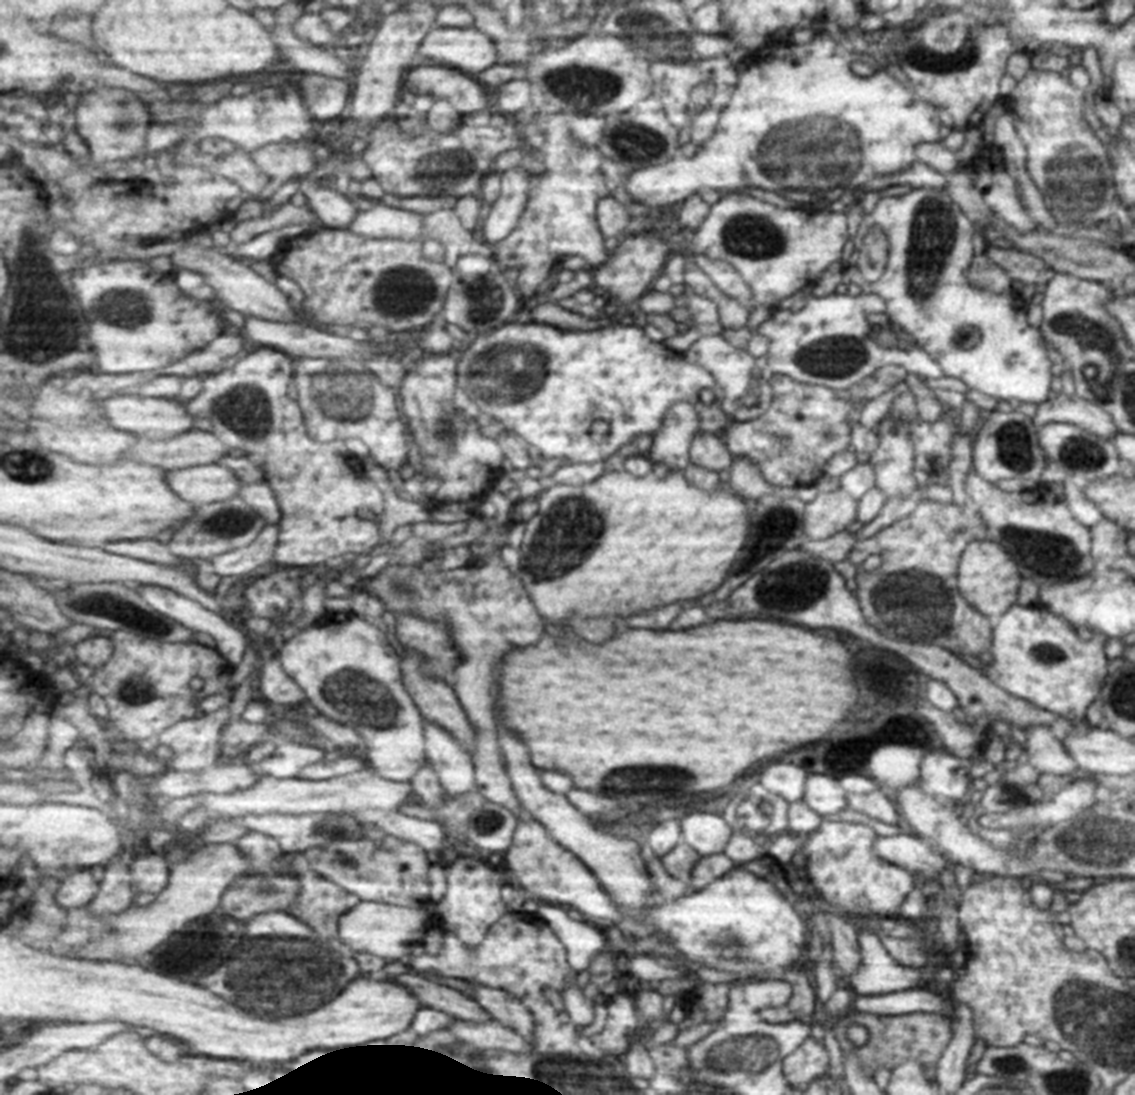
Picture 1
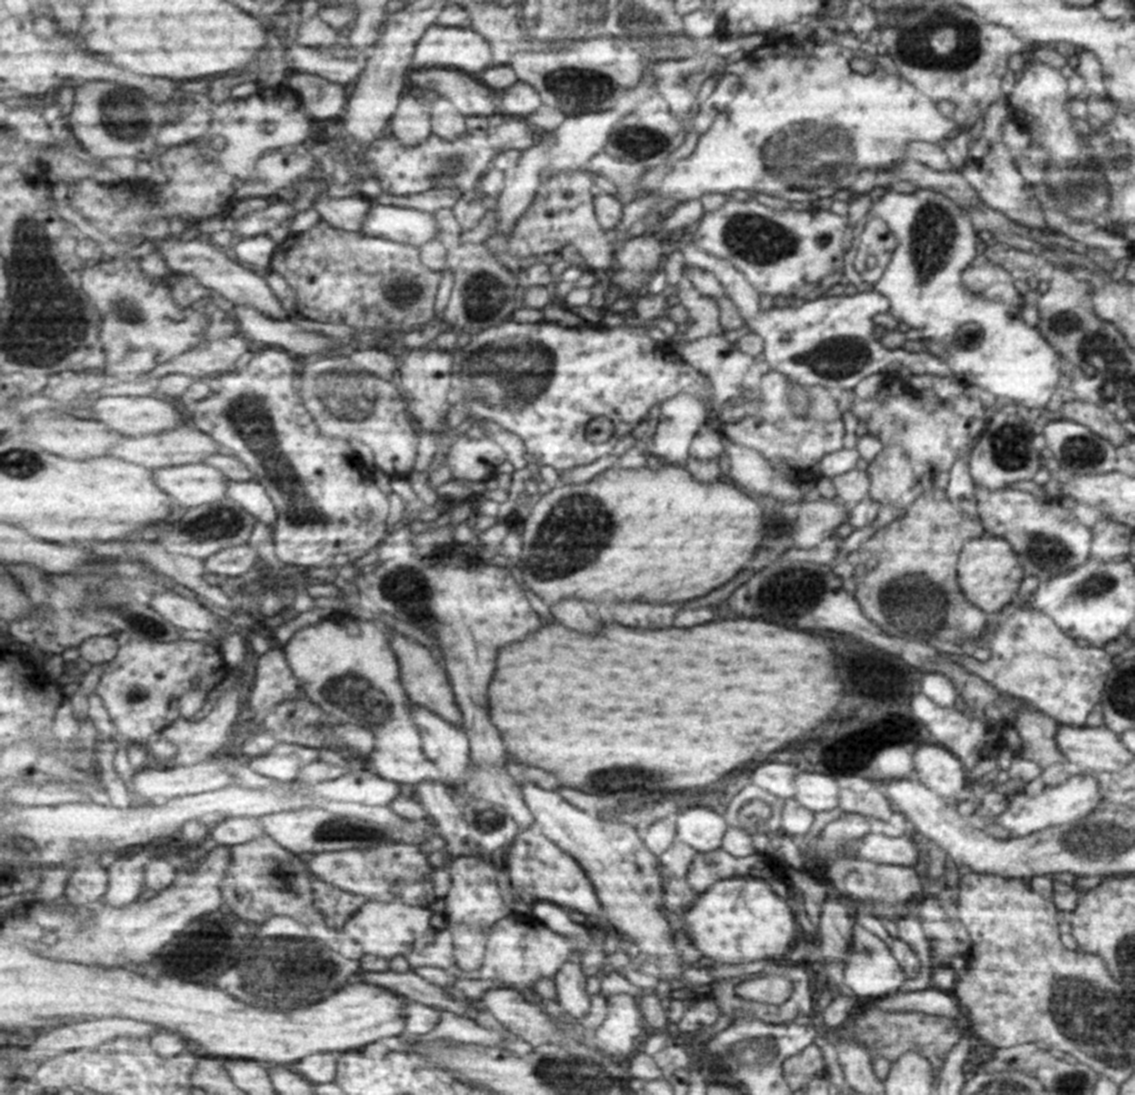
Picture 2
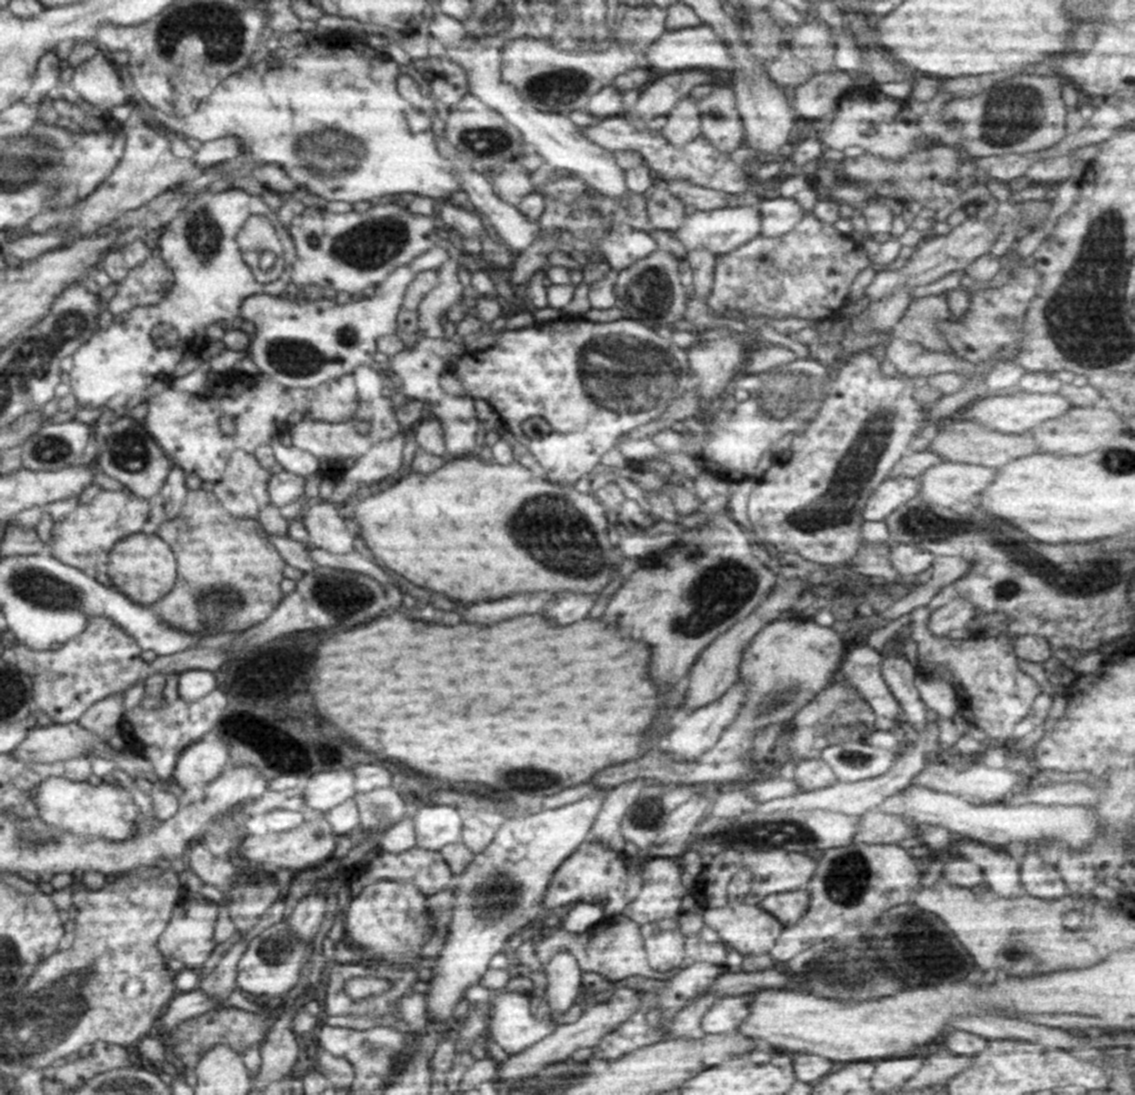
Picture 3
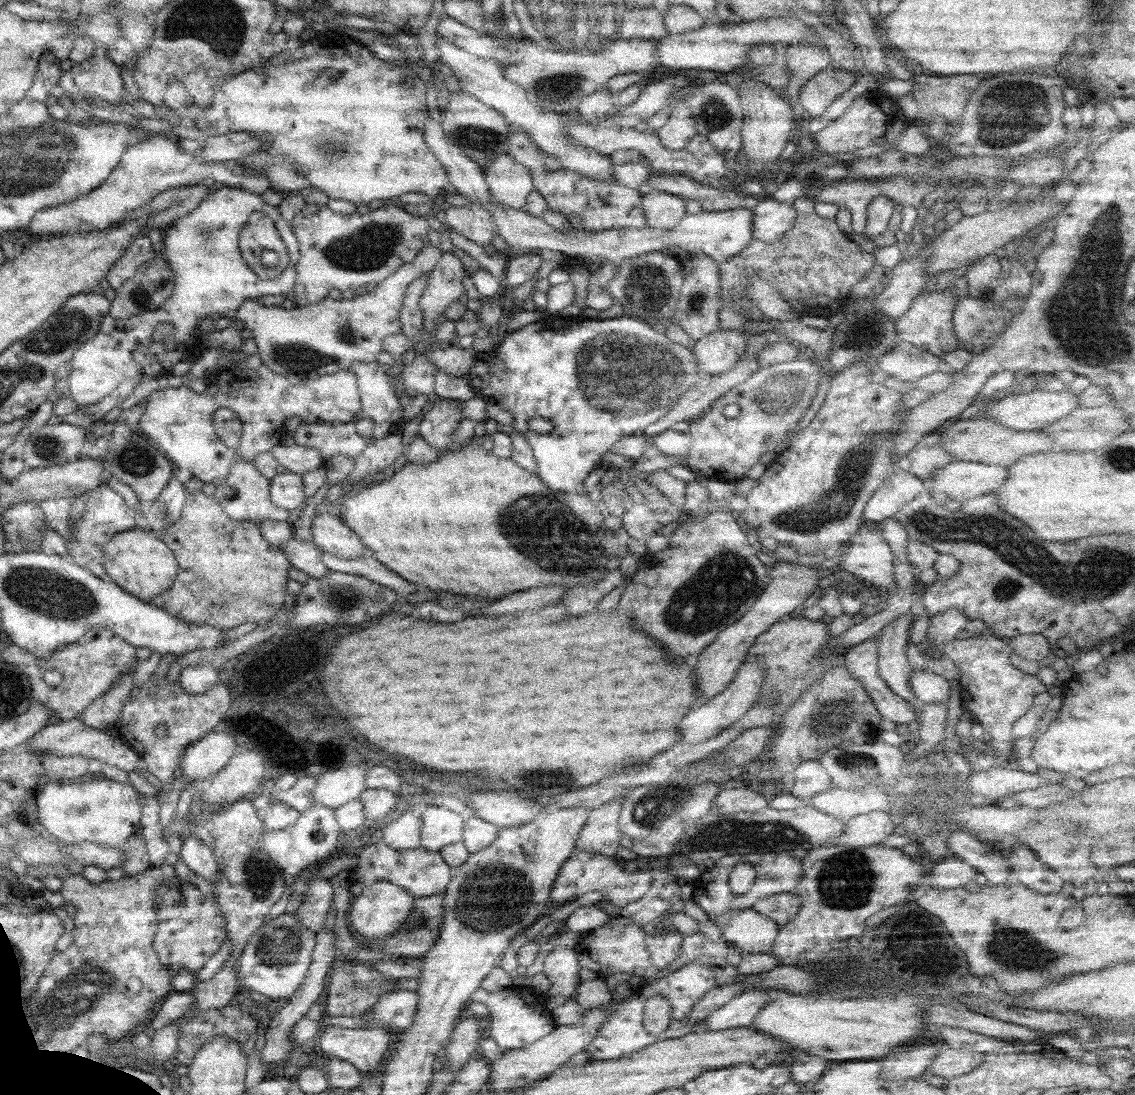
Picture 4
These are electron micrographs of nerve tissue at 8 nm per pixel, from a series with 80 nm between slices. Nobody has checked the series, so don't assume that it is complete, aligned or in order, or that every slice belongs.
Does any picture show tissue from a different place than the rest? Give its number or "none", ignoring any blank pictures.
none

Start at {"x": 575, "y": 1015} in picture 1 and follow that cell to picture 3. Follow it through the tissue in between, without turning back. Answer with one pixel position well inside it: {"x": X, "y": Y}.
{"x": 563, "y": 981}

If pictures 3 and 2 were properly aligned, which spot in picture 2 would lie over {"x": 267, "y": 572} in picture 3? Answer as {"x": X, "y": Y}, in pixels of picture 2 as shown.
{"x": 867, "y": 572}

